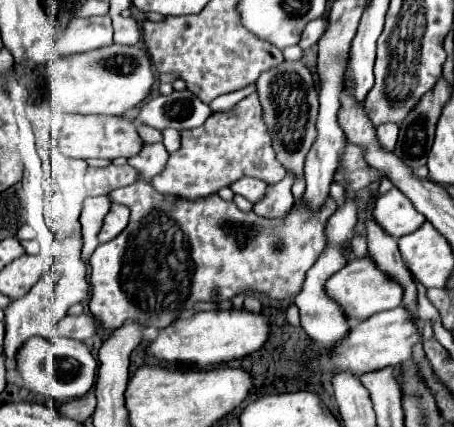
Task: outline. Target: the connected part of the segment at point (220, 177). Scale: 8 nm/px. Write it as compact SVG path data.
M254 92L240 100L232 110L214 112L200 128L184 130L180 150L170 154L166 168L162 174L154 176L152 186L166 194L196 200L198 196L216 194L242 176L254 176L266 184L276 184L286 176L286 170L274 156L272 140L262 120L262 106Z

